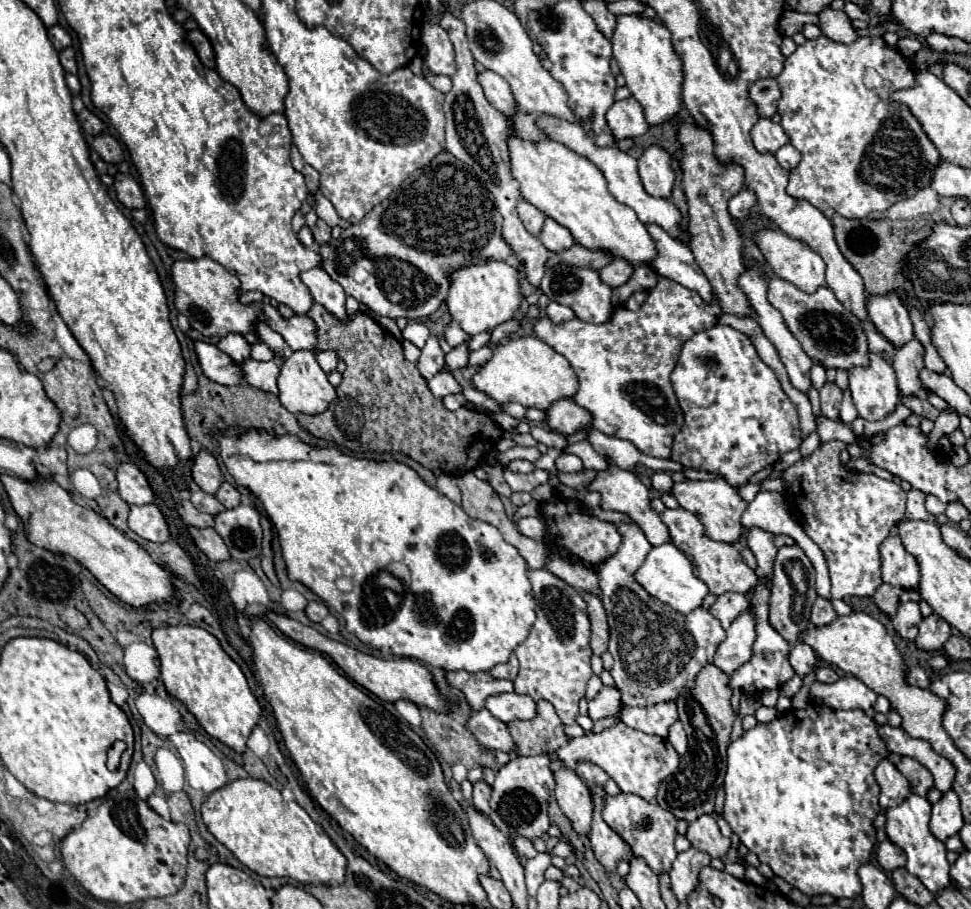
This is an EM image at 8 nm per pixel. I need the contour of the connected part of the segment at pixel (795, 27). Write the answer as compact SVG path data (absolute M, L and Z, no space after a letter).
M785 11L783 17L781 17L781 21L779 21L779 29L781 29L783 35L793 37L795 33L801 33L807 23L817 25L817 23L819 23L819 17L817 17L817 15L797 13L797 11Z

